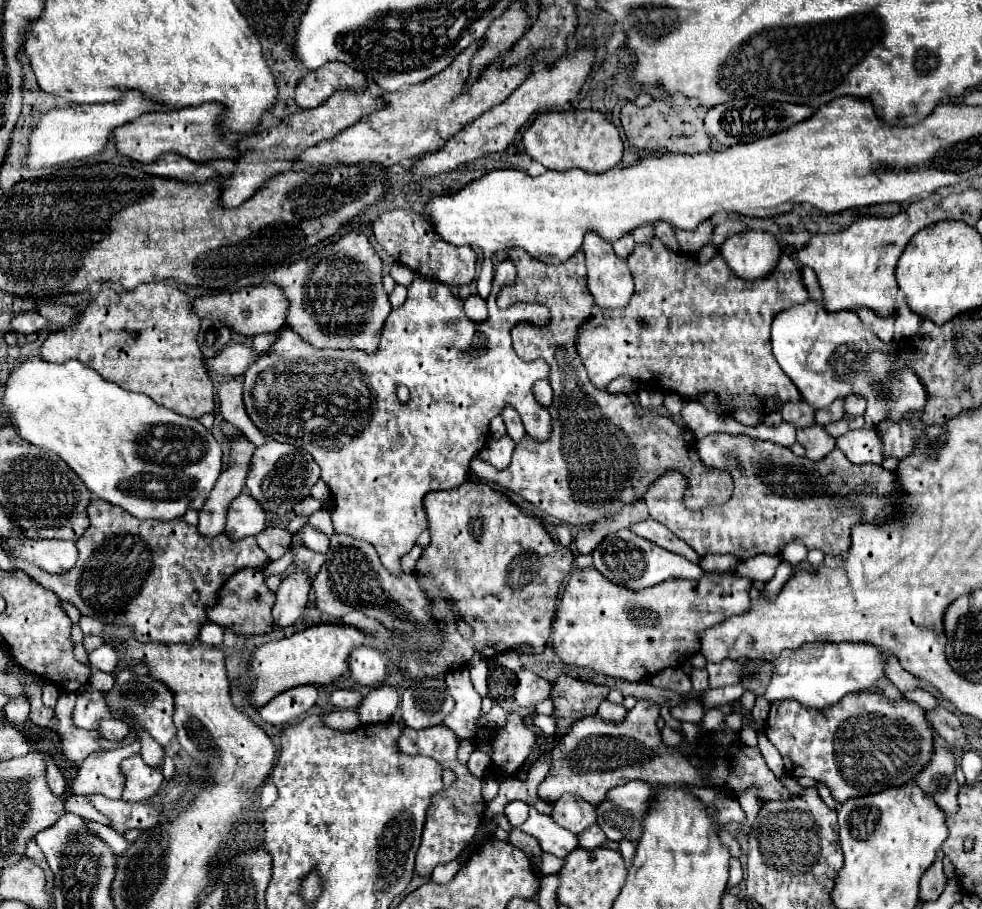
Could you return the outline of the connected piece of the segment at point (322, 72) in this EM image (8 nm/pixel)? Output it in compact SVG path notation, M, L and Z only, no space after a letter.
M326 62L322 68L308 72L296 86L296 104L300 108L316 108L326 102L336 90L360 90L366 86L366 76L348 64Z

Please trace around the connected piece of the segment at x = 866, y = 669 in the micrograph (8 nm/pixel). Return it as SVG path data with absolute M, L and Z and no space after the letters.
M810 642L798 650L784 650L778 656L762 696L768 702L796 700L804 708L824 710L850 692L874 688L874 682L882 676L884 660L886 656L876 646L864 642Z

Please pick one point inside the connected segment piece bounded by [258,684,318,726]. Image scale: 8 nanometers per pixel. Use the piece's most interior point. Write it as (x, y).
(285, 707)

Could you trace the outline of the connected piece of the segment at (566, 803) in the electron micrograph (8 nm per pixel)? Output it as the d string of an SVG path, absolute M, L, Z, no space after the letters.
M564 794L558 802L554 802L552 818L566 830L574 834L582 834L590 826L596 824L596 808L588 802L582 802L578 796Z

